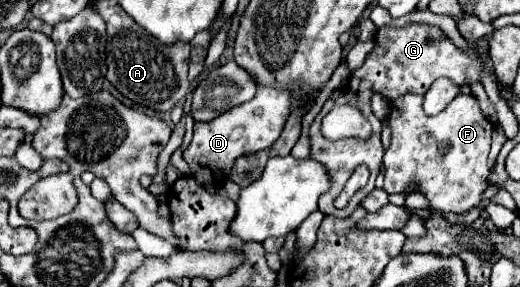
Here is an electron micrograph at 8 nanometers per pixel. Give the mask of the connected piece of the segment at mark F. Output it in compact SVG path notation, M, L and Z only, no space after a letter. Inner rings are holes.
M402 95L394 101L390 101L388 107L388 125L392 129L392 145L384 155L386 175L384 175L384 191L386 193L408 193L418 191L428 199L430 209L442 211L442 213L466 213L472 207L482 203L482 193L488 187L488 167L486 157L490 153L490 135L492 135L492 123L482 115L478 107L478 99L472 95L458 95L444 111L430 117L422 109L422 95ZM468 161L468 173L470 163L472 173L484 173L476 179L482 181L464 181L464 165Z

